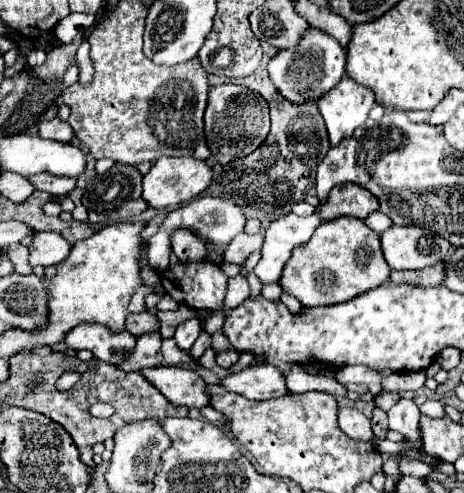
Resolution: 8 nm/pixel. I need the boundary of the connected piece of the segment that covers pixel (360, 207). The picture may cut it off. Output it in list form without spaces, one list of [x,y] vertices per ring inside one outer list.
[[[345,183],[345,185],[337,185],[329,191],[329,197],[325,203],[319,205],[317,215],[325,223],[325,221],[331,221],[337,217],[365,219],[369,213],[373,213],[377,209],[379,209],[379,203],[367,189],[361,189],[361,185]]]

